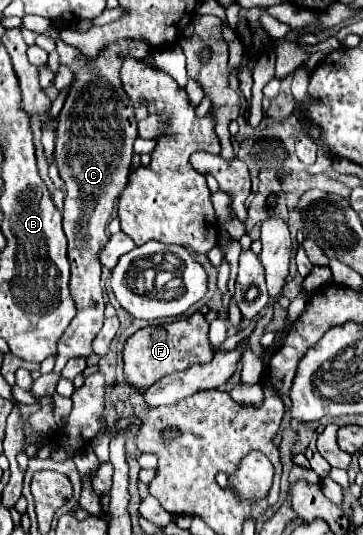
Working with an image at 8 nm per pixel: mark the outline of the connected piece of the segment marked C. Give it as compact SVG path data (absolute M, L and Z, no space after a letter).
M62 39L56 41L56 49L60 53L60 63L68 65L76 73L76 81L68 91L66 103L58 115L56 123L56 151L54 151L54 161L58 165L60 177L66 183L66 199L64 199L64 233L68 237L68 259L72 265L72 275L70 275L70 295L76 305L76 317L64 331L64 335L58 341L58 355L56 355L56 371L60 371L68 359L80 357L80 355L92 355L92 341L102 329L104 323L104 299L102 299L102 281L100 281L100 261L98 255L108 243L106 237L106 223L110 221L110 215L114 211L114 201L122 193L122 189L128 183L130 175L130 165L132 165L132 145L134 139L138 137L138 123L134 117L134 107L128 101L124 89L120 87L120 67L124 59L128 57L140 57L144 59L150 49L144 45L144 41L116 41L116 45L108 45L104 53L100 53L94 61L86 61L86 57L66 45Z

